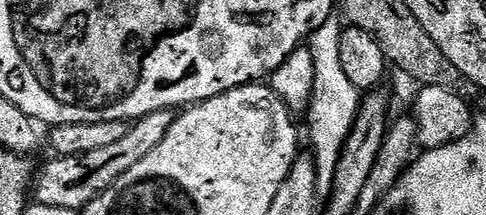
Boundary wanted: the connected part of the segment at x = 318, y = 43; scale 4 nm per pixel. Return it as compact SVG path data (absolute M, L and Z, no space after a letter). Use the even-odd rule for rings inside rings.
M331 17L324 26L311 34L308 43L315 73L312 93L306 107L308 108L306 123L312 151L316 155L316 157L314 156L316 167L315 191L317 198L320 199L326 199L331 196L341 151L352 133L352 127L356 122L362 100L361 90L354 87L350 79L346 77L346 71L342 68L342 33L341 20Z

